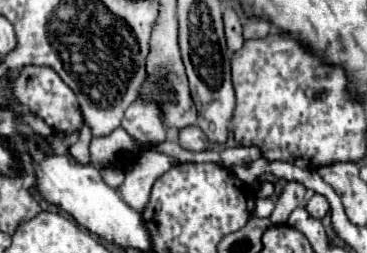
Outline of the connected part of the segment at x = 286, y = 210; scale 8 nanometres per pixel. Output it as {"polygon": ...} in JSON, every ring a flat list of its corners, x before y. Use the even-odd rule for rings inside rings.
{"polygon":[[293,181,285,183,283,193,279,195,279,199,277,199,277,203,275,203,275,211,273,211,271,217,269,217,271,223,273,223,273,225,283,225,283,223,287,221,287,217,291,215,291,211,301,205,301,201,303,201,303,197,305,197,305,191,307,191,307,189,301,187,301,183,293,183]]}

